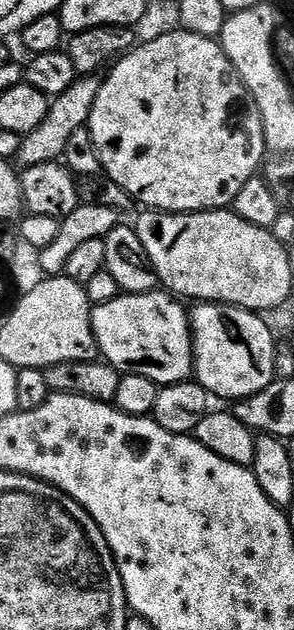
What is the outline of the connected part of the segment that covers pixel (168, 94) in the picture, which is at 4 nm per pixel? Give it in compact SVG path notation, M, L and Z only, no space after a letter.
M182 30L174 31L167 32L164 36L153 37L148 44L140 43L127 55L120 56L110 71L106 73L101 90L97 94L97 102L93 102L93 114L89 125L93 146L97 146L97 154L100 162L103 163L106 179L117 182L117 186L121 186L121 190L129 193L132 201L139 203L140 200L148 209L180 214L223 210L234 205L237 194L241 194L241 186L245 186L245 182L256 179L258 172L255 171L258 170L259 163L261 163L260 168L264 163L263 156L265 157L267 152L267 143L263 137L263 113L260 112L259 105L251 97L251 92L243 84L243 79L235 71L233 62L225 54L223 45L218 39L210 40L201 34L189 34Z

